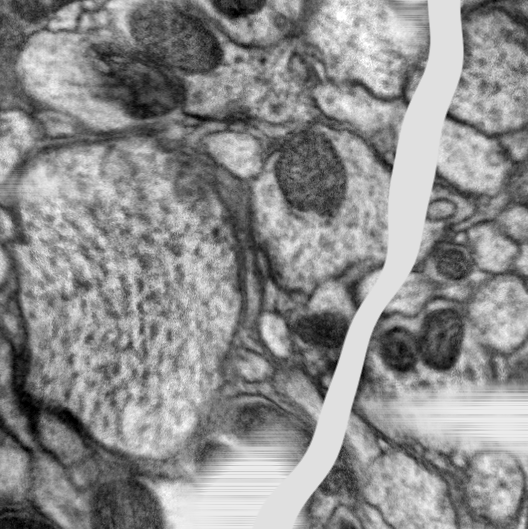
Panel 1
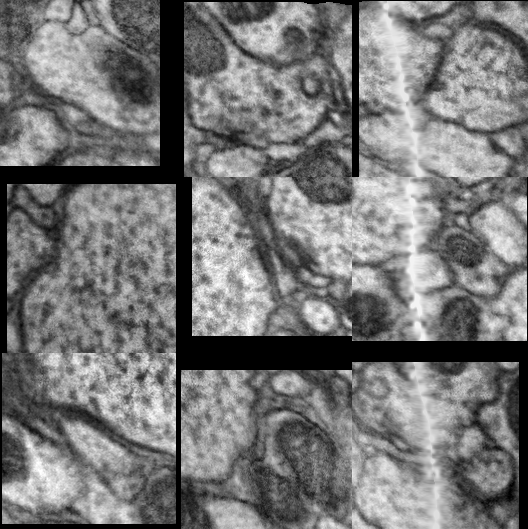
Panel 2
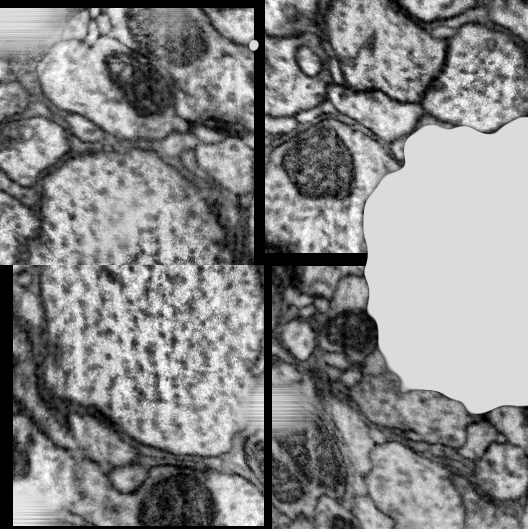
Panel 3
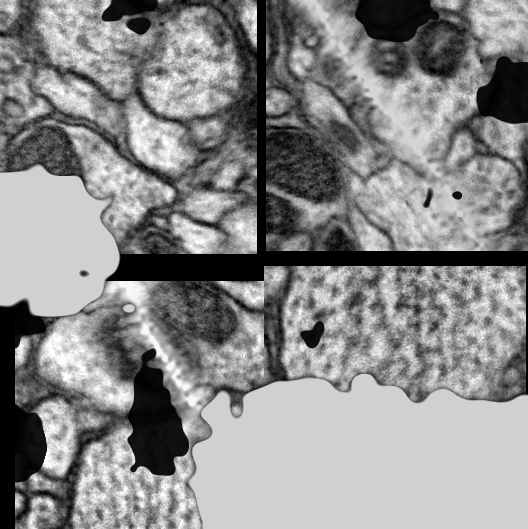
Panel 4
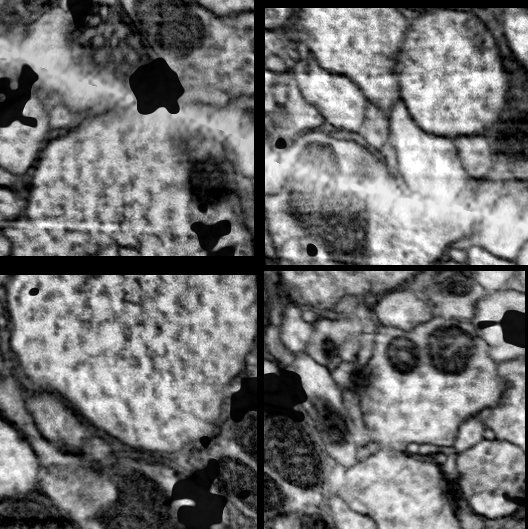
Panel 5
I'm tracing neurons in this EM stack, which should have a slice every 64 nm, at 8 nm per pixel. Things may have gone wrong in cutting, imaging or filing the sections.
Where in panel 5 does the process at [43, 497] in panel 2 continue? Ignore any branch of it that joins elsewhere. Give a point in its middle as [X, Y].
[0, 460]

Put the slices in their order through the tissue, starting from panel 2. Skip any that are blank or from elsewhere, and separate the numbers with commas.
2, 3, 1, 4, 5

